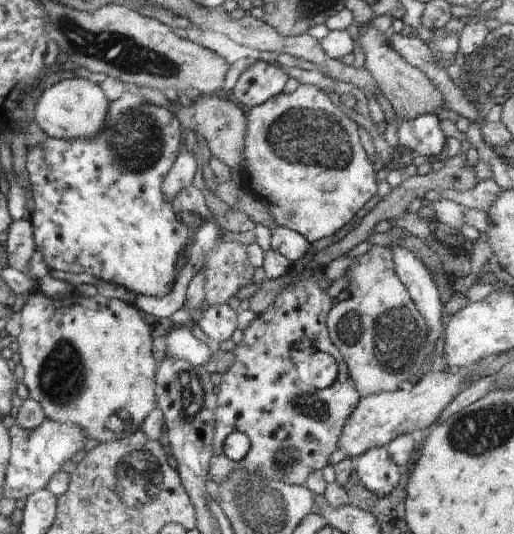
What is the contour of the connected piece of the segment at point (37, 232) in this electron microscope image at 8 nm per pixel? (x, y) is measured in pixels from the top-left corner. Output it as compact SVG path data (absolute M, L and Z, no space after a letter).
M126 89L119 99L109 101L107 119L105 119L103 127L105 129L93 139L56 139L46 136L41 145L27 149L27 171L31 181L31 193L35 197L35 211L31 212L29 217L29 221L33 225L35 246L43 253L43 259L50 270L76 274L88 273L98 280L115 283L139 296L165 297L172 293L173 287L176 285L179 271L177 263L181 261L179 255L185 251L185 247L189 245L191 239L195 238L197 232L196 229L189 229L177 221L172 203L165 201L165 197L168 195L163 195L163 191L161 191L165 175L169 173L173 163L177 160L183 129L180 127L179 119L169 110L158 108L149 103L140 92L133 93L129 89Z

